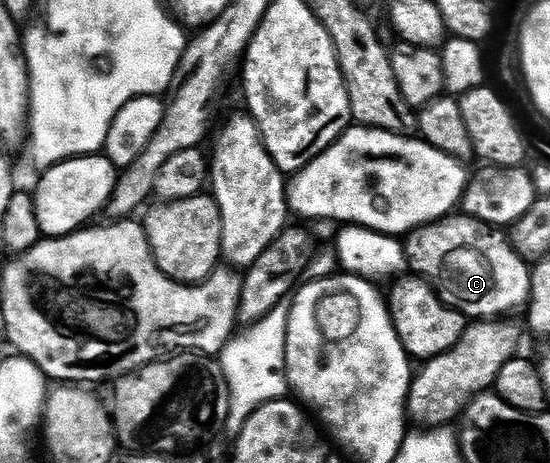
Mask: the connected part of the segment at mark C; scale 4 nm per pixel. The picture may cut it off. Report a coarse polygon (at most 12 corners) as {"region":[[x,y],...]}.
{"region":[[451,214],[405,237],[409,271],[471,321],[530,303],[531,265]]}

